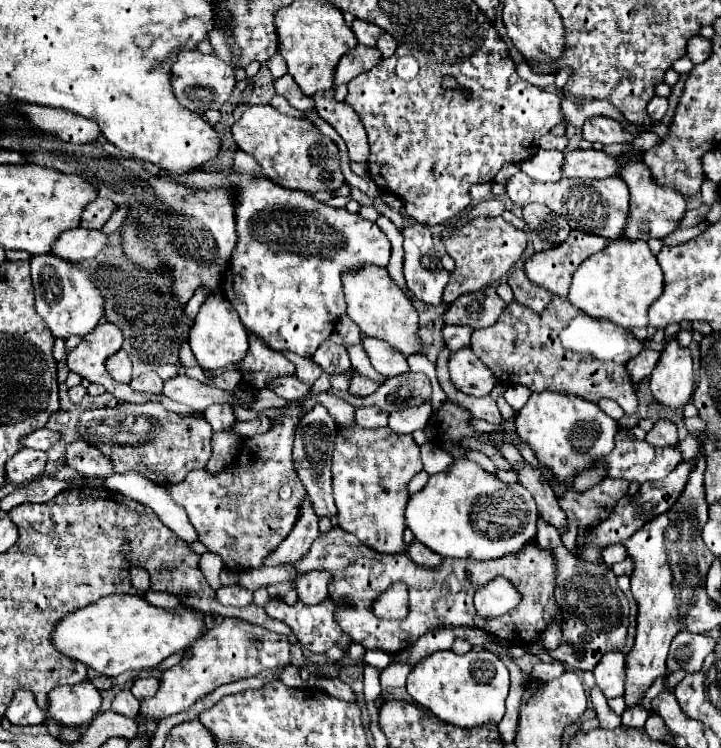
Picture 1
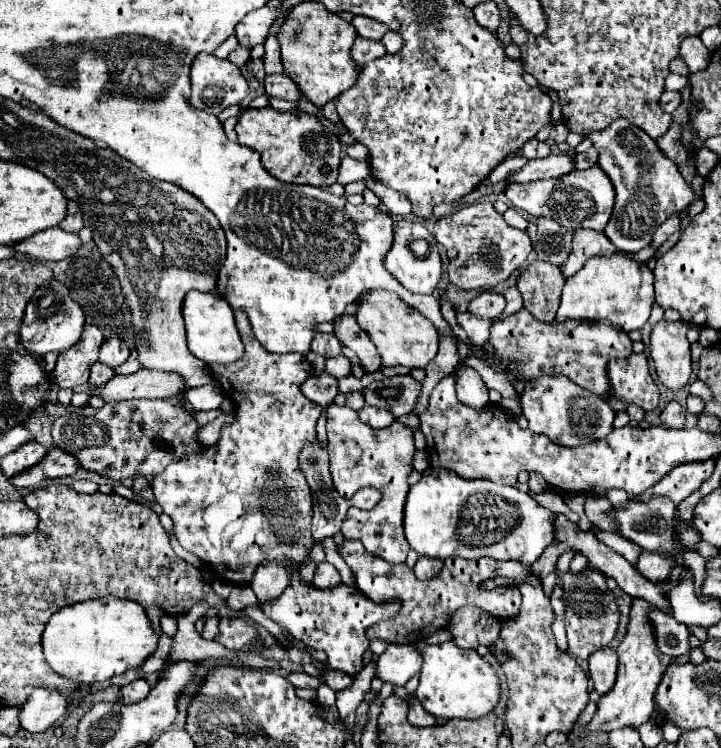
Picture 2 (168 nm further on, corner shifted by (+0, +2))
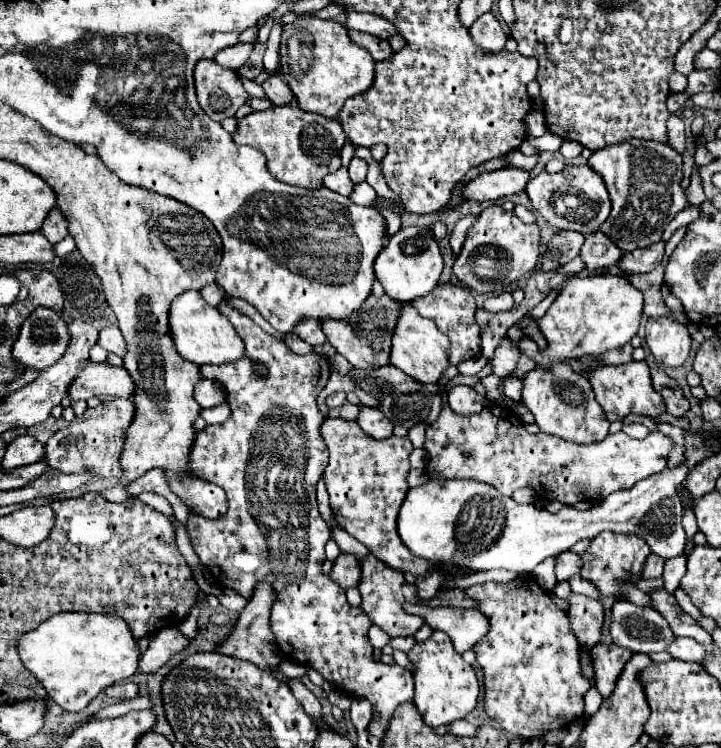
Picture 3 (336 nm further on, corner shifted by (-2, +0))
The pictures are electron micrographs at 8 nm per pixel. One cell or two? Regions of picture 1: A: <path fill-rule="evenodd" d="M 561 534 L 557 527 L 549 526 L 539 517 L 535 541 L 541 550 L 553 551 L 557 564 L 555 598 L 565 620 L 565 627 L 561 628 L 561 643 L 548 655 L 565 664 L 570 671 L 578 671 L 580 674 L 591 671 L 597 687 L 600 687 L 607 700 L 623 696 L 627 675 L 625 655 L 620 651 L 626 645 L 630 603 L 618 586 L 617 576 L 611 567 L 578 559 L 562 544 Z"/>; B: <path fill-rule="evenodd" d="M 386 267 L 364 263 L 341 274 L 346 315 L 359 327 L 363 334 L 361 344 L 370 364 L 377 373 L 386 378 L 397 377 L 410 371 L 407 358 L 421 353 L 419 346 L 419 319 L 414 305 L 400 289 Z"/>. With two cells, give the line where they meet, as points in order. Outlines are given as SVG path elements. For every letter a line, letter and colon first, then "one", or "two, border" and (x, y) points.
A: two, border (619, 651), (608, 651), (590, 670)
B: two, border (363, 336), (367, 335), (387, 341), (406, 358)

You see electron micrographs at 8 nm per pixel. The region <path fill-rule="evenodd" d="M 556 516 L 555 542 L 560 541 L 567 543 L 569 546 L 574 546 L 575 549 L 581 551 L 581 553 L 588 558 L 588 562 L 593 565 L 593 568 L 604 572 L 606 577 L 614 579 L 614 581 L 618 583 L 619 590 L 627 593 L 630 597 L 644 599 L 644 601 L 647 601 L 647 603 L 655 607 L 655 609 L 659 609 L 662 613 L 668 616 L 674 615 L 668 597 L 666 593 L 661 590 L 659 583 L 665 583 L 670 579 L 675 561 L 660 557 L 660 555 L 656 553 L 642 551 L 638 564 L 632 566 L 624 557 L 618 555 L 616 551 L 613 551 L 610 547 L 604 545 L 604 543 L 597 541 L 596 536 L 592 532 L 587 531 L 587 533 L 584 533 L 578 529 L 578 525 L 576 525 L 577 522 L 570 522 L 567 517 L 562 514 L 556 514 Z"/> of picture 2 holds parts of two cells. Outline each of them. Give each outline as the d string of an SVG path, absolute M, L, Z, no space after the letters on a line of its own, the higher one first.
M556 514L557 519L555 521L556 525L556 537L555 542L567 543L569 546L574 546L575 549L581 551L585 557L588 558L588 562L593 565L593 568L600 570L605 573L606 577L611 577L618 583L619 590L622 590L624 593L627 593L632 598L644 599L650 605L659 609L662 613L667 614L668 616L673 616L674 611L670 605L666 593L661 590L659 584L653 583L650 579L644 577L643 573L640 573L638 569L635 569L635 566L630 565L624 557L618 555L616 551L613 551L604 543L596 540L596 536L587 531L587 533L578 529L577 522L570 522L567 517L562 514Z
M642 551L635 569L644 574L653 583L665 583L670 579L675 566L675 561L668 560L656 553Z

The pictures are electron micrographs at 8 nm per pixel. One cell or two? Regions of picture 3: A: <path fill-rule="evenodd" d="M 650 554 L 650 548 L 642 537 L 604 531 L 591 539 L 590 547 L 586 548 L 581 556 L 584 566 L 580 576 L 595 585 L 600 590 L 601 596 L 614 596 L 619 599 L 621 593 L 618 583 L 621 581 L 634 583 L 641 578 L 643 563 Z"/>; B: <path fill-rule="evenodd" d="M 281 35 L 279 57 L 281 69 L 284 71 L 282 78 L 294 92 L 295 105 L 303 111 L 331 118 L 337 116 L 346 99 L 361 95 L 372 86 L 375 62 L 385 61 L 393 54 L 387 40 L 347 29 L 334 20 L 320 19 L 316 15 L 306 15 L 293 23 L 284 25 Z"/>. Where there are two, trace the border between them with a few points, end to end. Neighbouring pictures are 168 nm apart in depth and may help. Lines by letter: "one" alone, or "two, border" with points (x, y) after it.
A: one
B: two, border (347, 29), (349, 37), (361, 46), (374, 62)

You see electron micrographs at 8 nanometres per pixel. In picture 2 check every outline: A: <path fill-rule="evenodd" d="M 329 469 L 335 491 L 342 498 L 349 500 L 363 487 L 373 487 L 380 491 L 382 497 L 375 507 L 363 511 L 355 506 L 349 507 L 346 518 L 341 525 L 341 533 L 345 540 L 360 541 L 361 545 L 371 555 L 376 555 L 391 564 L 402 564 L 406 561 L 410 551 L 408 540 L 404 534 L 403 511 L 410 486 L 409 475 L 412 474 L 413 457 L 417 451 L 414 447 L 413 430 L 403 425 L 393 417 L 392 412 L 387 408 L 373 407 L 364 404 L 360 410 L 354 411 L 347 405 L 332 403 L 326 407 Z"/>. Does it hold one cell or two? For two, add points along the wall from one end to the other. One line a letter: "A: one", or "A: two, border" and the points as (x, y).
A: two, border (357, 411), (357, 416), (374, 428), (383, 428), (395, 420)

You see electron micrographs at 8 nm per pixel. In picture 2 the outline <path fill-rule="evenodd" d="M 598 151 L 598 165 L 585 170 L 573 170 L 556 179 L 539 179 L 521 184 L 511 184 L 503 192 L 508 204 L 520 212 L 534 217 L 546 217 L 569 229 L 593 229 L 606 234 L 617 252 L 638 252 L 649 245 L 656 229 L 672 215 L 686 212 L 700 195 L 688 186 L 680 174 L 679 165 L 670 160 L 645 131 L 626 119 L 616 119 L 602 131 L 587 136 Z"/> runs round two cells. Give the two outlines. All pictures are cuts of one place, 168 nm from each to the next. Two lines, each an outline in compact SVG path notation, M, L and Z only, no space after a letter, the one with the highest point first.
M622 118L616 119L606 129L589 133L587 138L592 141L593 147L596 147L595 149L598 151L597 167L600 167L608 175L609 181L614 187L615 202L612 216L603 232L614 244L617 252L638 252L644 249L651 242L656 229L664 224L670 216L686 212L690 205L701 198L691 186L688 186L684 177L680 174L679 165L661 151L656 144L656 140L651 139L645 131L642 131L630 121Z
M594 166L585 170L573 170L556 179L539 179L521 184L511 184L503 192L508 204L520 212L530 213L534 217L546 217L569 229L593 229L603 232L615 202L614 187L608 175Z

